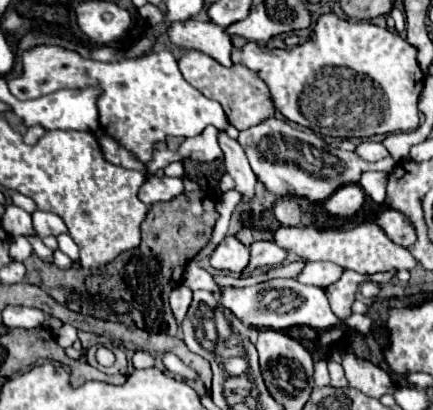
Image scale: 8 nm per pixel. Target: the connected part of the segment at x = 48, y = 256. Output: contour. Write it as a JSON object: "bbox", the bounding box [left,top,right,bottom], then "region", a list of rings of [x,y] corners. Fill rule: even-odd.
{"bbox":[27,236,53,264],"region":[[[29,236],[27,240],[31,242],[35,254],[41,258],[41,262],[45,262],[45,264],[53,264],[53,250],[47,248],[47,246],[41,242],[41,238],[37,238],[37,236]]]}

